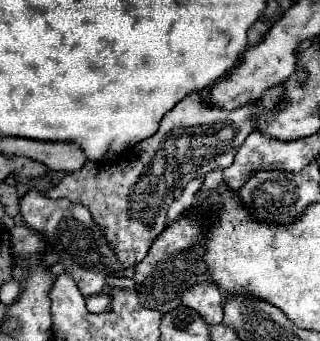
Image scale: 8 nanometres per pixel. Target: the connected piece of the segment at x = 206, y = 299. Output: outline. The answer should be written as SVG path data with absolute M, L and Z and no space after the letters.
M213 282L195 284L183 294L181 302L183 306L189 306L195 312L199 312L209 324L223 322L223 300L221 300L219 288Z

